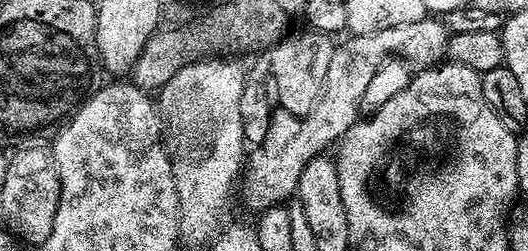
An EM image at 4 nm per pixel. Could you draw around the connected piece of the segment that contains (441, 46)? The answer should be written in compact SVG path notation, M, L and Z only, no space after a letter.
M429 17L422 21L413 21L410 25L394 25L394 29L382 29L365 35L352 35L345 43L337 42L332 48L330 66L326 72L326 81L322 85L322 93L318 101L310 109L308 115L292 115L288 111L279 109L272 112L270 125L266 129L266 137L251 148L242 172L242 191L244 187L244 203L253 213L259 213L269 207L275 207L291 200L296 194L298 177L302 177L302 169L314 156L325 154L337 141L343 139L361 118L360 102L364 94L372 87L376 79L376 70L383 65L384 59L391 55L412 55L417 51L425 68L437 66L445 58L448 50L448 36L450 32L439 18Z

